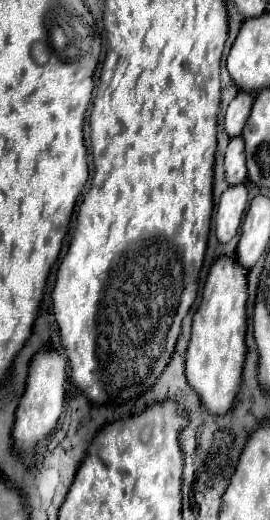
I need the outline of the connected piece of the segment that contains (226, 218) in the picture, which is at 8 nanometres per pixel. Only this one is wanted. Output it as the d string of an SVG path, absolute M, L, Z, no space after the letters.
M245 185L229 187L221 195L217 215L215 215L215 233L221 243L229 243L237 235L245 207L247 207L247 187Z

